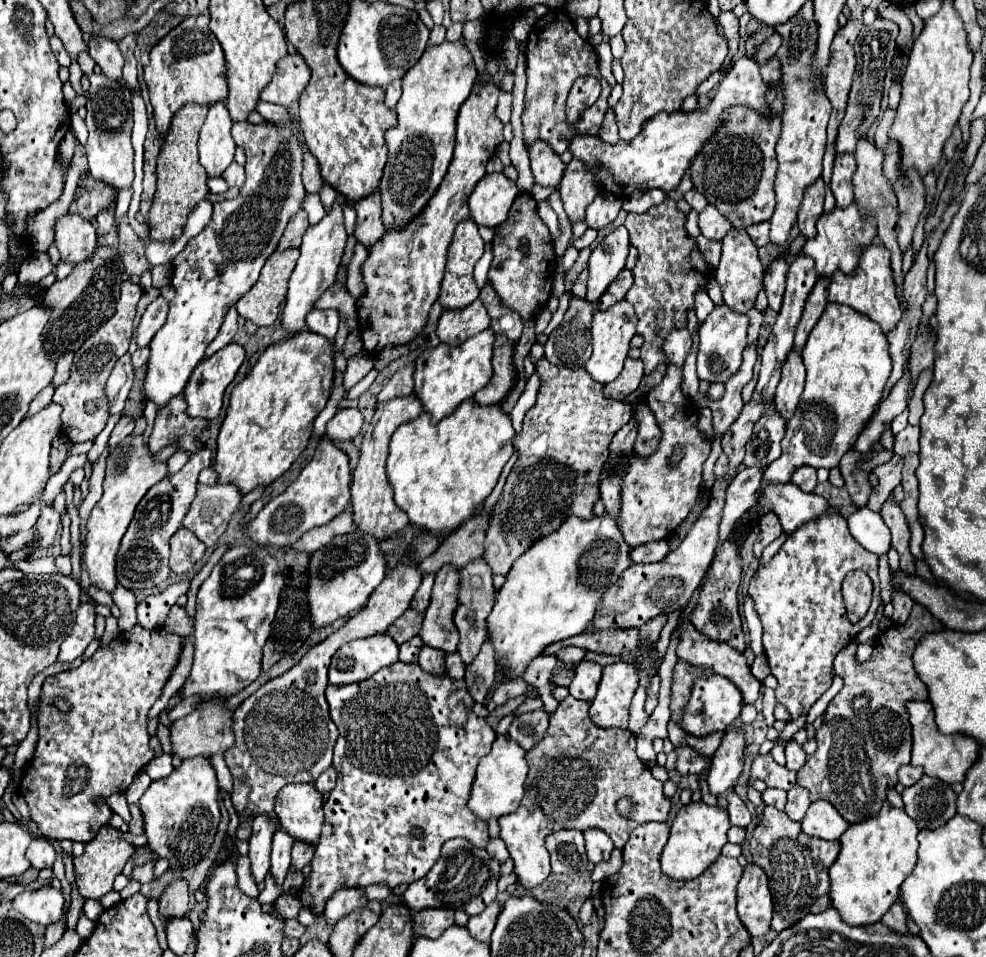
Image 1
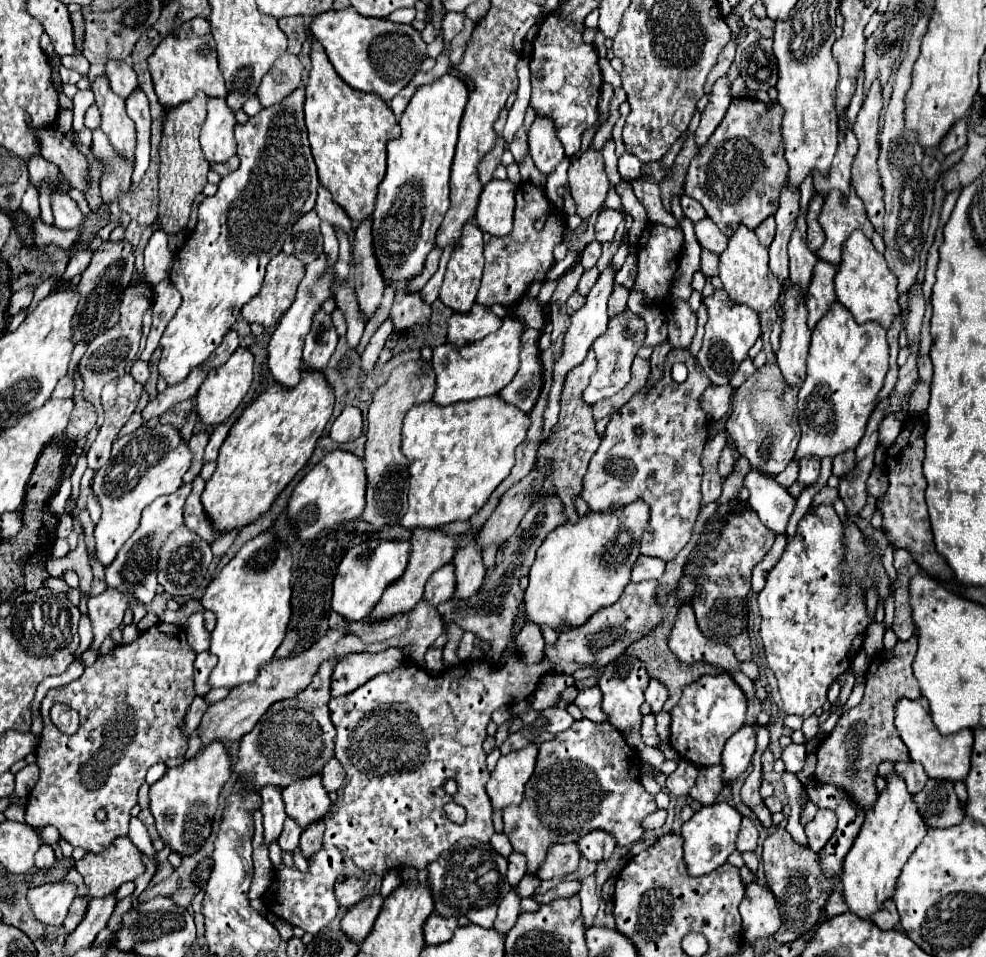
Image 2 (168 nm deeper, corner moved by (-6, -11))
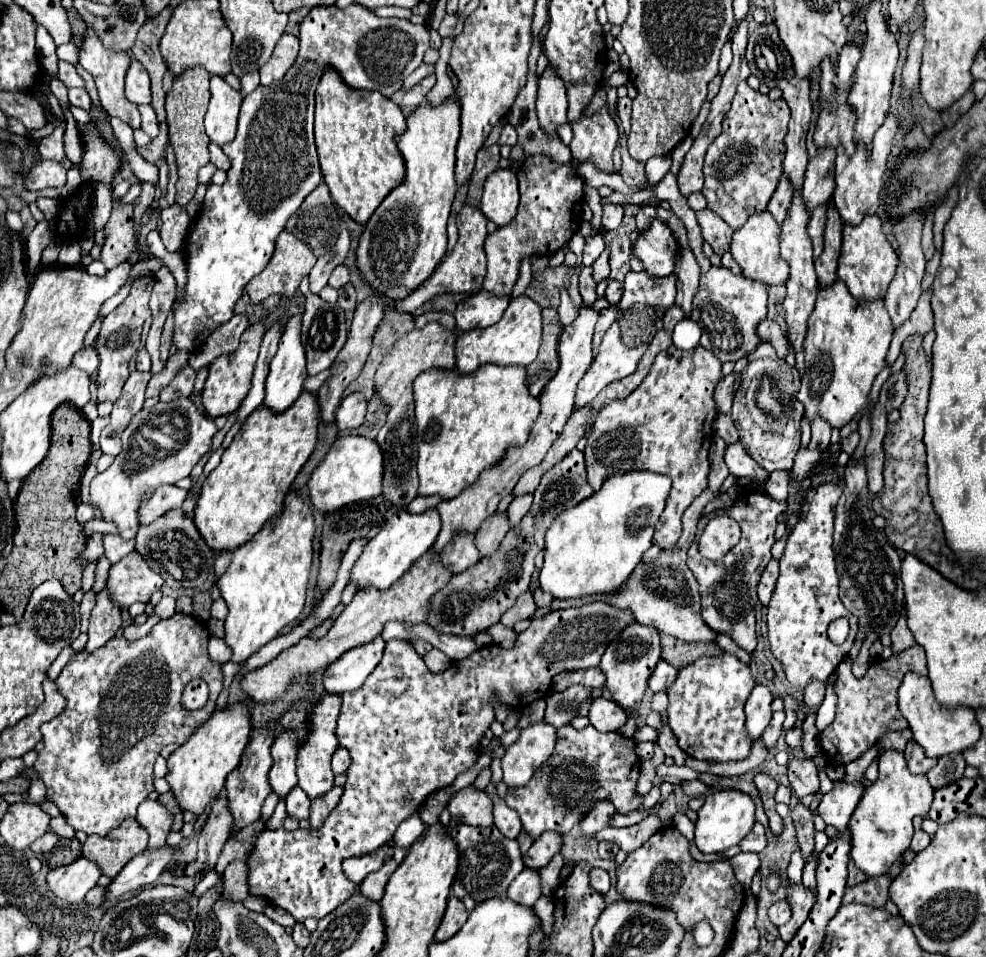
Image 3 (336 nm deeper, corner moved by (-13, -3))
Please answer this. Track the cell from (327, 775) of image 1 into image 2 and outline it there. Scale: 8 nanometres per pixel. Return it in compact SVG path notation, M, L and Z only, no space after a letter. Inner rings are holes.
M333 757L329 759L329 763L323 769L323 785L327 791L337 791L343 785L345 779L345 769L341 767L341 763Z

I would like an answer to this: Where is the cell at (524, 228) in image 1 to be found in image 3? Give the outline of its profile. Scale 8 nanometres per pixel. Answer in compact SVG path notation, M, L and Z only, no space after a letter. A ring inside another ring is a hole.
M536 155L526 159L516 175L520 183L518 215L512 223L508 223L506 227L498 227L486 239L488 273L484 279L484 289L498 297L506 297L512 293L524 257L550 257L554 251L562 249L572 239L572 235L582 223L584 183L576 175L574 167L558 165L548 157Z

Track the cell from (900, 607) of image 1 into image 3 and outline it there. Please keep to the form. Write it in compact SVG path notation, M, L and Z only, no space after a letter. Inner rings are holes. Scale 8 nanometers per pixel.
M904 609L904 613L900 615L900 621L896 623L896 627L890 633L892 635L892 649L894 649L894 653L914 645L914 637L912 637L912 631L908 629L906 621L908 621L908 617L906 617L906 609Z

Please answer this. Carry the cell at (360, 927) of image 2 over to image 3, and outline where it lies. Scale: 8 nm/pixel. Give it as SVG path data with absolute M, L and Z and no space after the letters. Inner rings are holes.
M390 859L384 863L384 869L378 869L374 871L370 877L366 877L362 883L360 883L360 891L364 897L368 897L370 901L380 901L384 897L384 887L390 879L390 875L396 871L396 863Z

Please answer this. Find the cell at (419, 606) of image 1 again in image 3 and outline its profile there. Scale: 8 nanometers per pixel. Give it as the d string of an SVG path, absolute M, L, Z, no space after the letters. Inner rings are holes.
M460 535L456 537L454 541L450 541L442 553L440 553L440 561L444 567L448 567L454 575L456 573L462 573L464 569L472 567L478 559L480 559L480 553L478 549L474 547L474 541L472 541L474 535Z

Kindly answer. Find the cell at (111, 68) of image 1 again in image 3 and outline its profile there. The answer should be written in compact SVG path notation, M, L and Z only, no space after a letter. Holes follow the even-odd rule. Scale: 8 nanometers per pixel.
M136 59L130 61L128 73L126 73L126 97L132 103L136 103L136 105L150 103L150 79L148 79L148 71Z

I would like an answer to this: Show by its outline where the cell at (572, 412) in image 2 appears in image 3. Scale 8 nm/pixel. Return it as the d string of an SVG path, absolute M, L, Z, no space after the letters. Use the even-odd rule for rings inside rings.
M608 307L602 315L600 315L600 319L598 319L598 323L596 323L596 331L594 331L594 347L592 347L592 351L596 353L598 351L598 347L600 347L600 341L602 341L602 335L604 335L604 331L614 323L614 319L616 319L616 315L618 315L618 307Z

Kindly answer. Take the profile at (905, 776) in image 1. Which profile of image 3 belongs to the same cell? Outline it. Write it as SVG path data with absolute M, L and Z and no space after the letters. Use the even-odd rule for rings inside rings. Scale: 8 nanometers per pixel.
M910 741L904 749L904 757L908 761L908 769L910 773L914 775L924 775L928 773L934 765L936 765L936 759L930 759L924 755L924 751L920 749L920 745L916 745L916 741Z

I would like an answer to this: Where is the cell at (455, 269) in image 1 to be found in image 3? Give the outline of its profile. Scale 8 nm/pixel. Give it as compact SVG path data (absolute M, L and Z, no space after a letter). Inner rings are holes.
M464 205L460 215L456 217L456 225L458 225L458 243L452 251L450 257L446 257L440 267L434 271L434 275L424 281L424 285L420 285L418 291L410 293L408 297L404 297L404 301L392 301L390 309L398 311L398 313L414 313L424 301L432 299L438 293L468 293L474 295L482 289L482 281L486 275L486 253L484 253L484 241L486 241L486 217L478 207L470 207Z

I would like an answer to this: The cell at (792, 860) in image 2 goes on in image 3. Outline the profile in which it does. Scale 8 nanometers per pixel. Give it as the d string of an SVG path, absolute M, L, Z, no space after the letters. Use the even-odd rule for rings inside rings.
M788 881L788 885L786 885L786 901L792 907L792 917L790 917L790 921L786 925L778 927L778 931L780 931L780 937L784 941L790 941L794 937L794 933L798 931L798 927L808 919L808 913L816 903L816 893L810 891L808 887L804 887L802 883Z

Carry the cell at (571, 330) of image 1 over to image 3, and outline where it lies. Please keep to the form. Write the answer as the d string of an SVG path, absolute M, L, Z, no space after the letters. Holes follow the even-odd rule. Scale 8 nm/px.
M584 267L580 273L580 295L584 299L584 303L592 303L596 301L596 283L592 279L592 269Z

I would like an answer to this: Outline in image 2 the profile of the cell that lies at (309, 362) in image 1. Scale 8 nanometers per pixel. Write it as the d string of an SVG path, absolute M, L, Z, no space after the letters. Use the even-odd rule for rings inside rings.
M301 373L301 381L297 387L293 389L285 389L281 385L273 385L271 389L267 389L265 393L261 393L257 397L257 401L253 401L243 413L241 417L235 421L235 425L231 427L225 443L219 449L219 457L217 457L217 469L211 475L211 479L205 485L205 491L201 495L201 503L203 503L203 511L207 515L207 519L213 523L213 529L217 533L229 533L229 529L241 529L253 521L257 521L271 505L273 501L279 497L279 493L291 483L291 479L297 475L297 471L301 471L305 467L305 463L309 461L317 439L321 437L331 413L333 413L333 389L329 387L327 379L321 377L313 377L313 373Z

